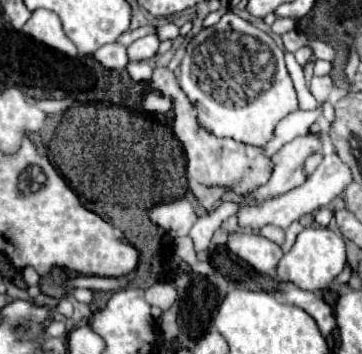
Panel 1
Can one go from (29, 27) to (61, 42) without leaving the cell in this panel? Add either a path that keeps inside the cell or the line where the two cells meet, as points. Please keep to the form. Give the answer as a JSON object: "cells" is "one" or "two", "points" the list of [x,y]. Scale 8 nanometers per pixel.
{"cells":"one","points":[[46,28]]}

